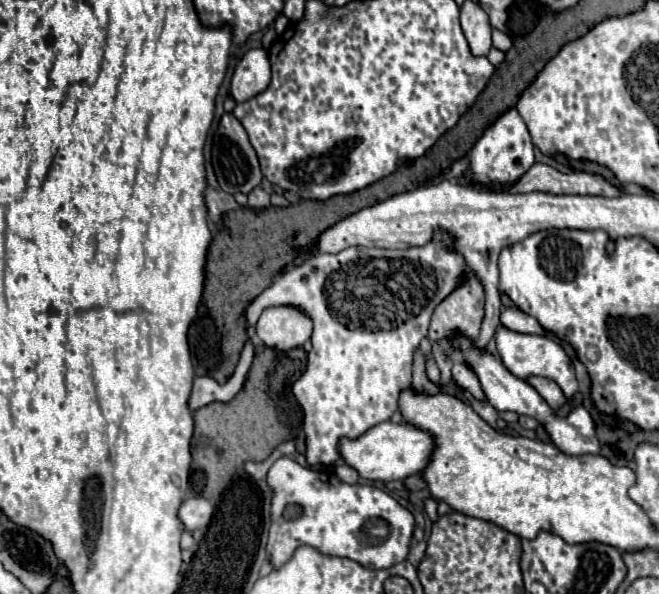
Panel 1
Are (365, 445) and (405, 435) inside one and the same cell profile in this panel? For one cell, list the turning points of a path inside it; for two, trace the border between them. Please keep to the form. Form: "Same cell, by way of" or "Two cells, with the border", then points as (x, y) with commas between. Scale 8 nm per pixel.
Same cell, by way of (404, 440)

